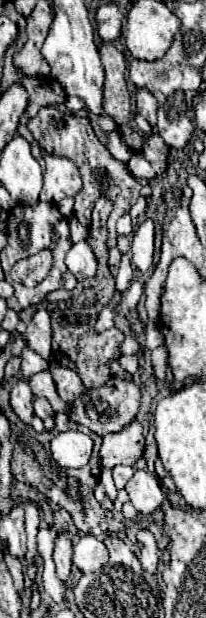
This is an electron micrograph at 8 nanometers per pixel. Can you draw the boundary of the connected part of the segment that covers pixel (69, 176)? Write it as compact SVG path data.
M46 154L46 172L44 172L44 188L40 192L40 200L46 202L60 202L66 196L76 196L82 180L78 174L78 168L72 160Z

